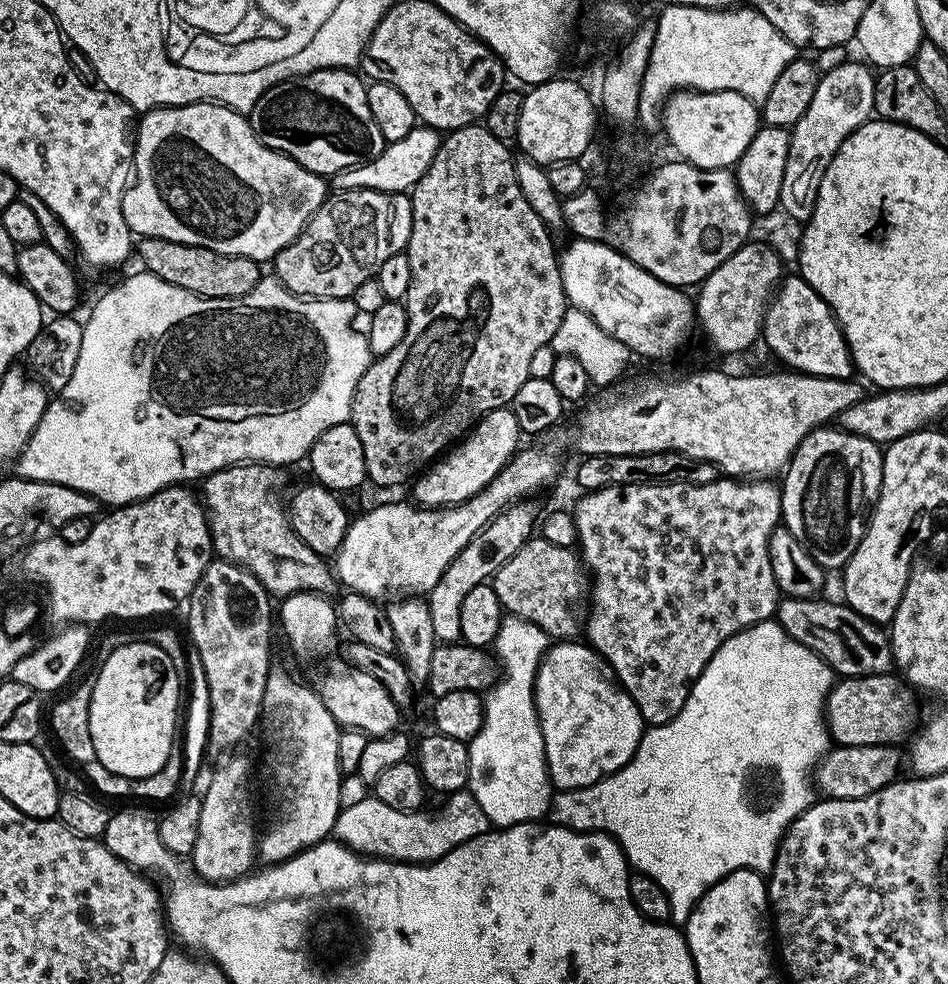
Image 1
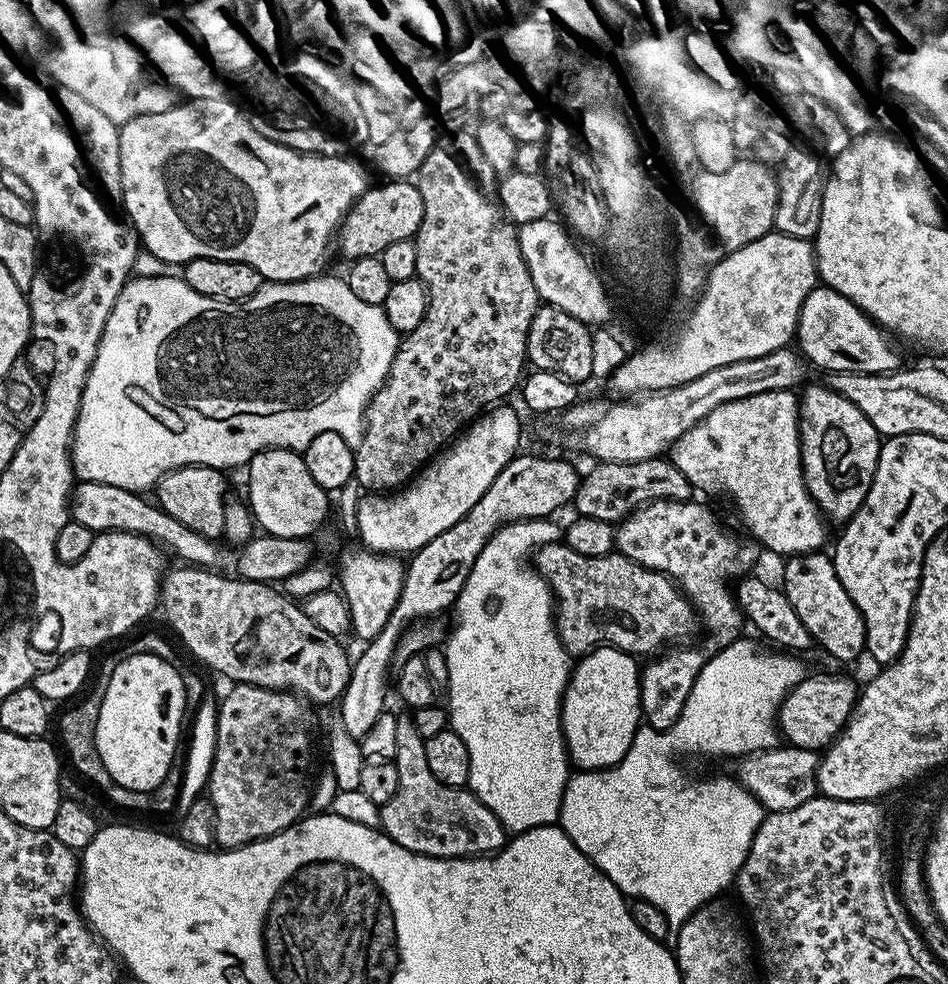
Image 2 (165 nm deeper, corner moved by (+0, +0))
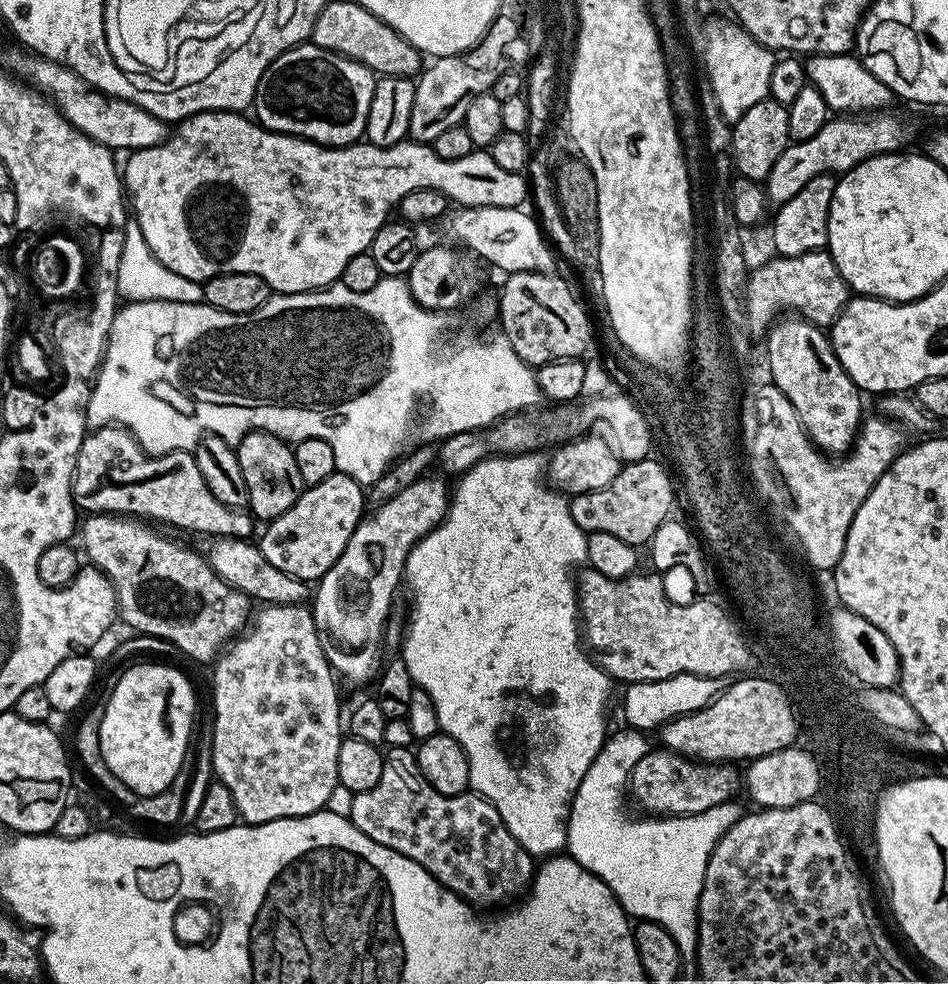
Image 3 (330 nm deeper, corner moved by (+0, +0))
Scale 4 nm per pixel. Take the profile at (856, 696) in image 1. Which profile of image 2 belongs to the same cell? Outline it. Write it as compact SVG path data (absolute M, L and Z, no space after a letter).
M824 672L821 676L805 675L804 680L788 691L780 704L778 728L789 745L794 748L827 749L840 735L840 729L848 723L856 706L858 684L848 676L835 676Z

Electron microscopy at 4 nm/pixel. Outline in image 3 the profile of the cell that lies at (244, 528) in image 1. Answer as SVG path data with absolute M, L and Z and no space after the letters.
M119 426L98 428L85 435L72 474L72 495L75 496L77 509L84 511L85 508L88 514L123 514L129 518L143 518L148 522L161 520L184 532L201 532L204 538L233 536L235 540L247 540L253 535L253 517L247 511L218 502L218 498L210 494L210 486L206 486L206 478L202 478L202 470L198 470L198 462L191 451L149 456L131 432Z

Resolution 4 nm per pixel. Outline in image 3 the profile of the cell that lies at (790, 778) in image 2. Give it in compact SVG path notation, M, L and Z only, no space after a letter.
M649 750L645 756L638 758L638 766L634 766L630 781L630 796L636 799L636 804L641 808L641 813L654 816L693 816L702 810L710 810L710 806L729 803L736 791L741 791L742 776L735 772L733 765L728 762L709 764L697 762L691 756L681 756L679 752L667 750Z

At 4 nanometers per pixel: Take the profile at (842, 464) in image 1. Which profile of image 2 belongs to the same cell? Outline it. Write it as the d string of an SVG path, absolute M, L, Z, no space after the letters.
M823 383L810 384L803 389L804 396L802 392L798 400L800 410L798 421L800 425L800 470L804 477L804 485L811 494L817 509L829 521L847 522L860 509L870 490L878 466L882 437L879 432L874 430L874 426L870 426L870 418L866 418L866 414L862 414L862 410L858 410L858 406L854 406L854 402L842 398L842 394L830 391L824 387Z

